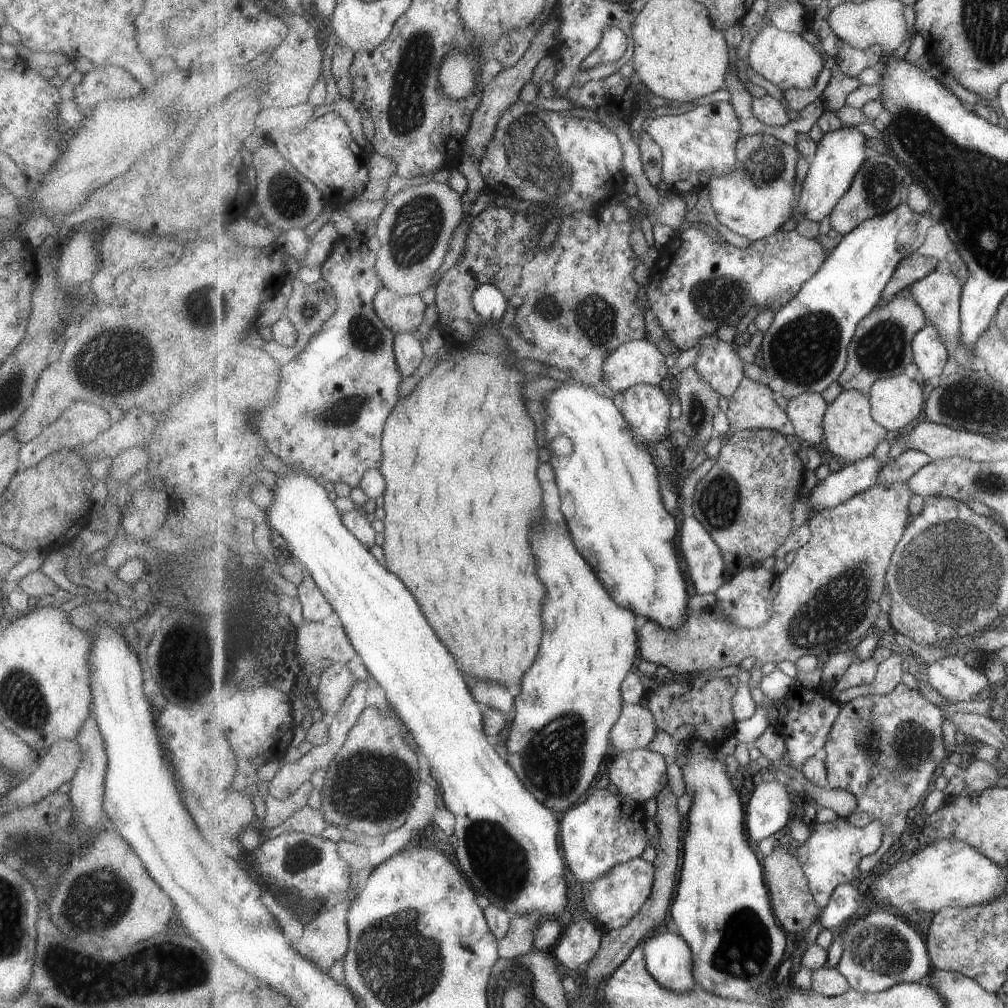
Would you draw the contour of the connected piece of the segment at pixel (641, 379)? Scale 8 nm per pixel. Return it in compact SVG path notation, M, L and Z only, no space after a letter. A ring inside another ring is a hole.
M635 339L618 346L604 362L604 390L623 394L635 385L663 385L668 382L670 367L665 361L665 354L649 339Z

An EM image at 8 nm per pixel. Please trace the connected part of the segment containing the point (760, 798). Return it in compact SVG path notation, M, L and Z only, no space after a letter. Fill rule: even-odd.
M777 780L763 782L752 792L746 807L746 829L754 845L783 830L793 820L792 790Z

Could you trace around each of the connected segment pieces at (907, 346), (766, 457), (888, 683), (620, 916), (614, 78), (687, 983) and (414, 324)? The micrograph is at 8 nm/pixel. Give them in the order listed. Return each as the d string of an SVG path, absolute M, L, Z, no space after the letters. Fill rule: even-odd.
M909 287L898 292L885 306L877 306L860 322L856 336L848 346L848 364L837 380L840 386L843 390L855 389L869 395L877 381L902 375L914 362L913 339L927 324L927 315Z
M775 429L733 432L716 463L697 483L692 514L713 535L726 560L726 576L756 569L773 556L793 528L793 502L806 474L791 438Z
M894 649L892 655L878 665L875 680L868 685L850 687L841 691L839 702L843 706L854 698L866 694L886 695L895 690L895 687L903 680L903 668L901 661L906 658L899 649Z
M640 857L632 858L615 866L607 876L582 887L585 910L602 926L603 931L615 933L640 913L644 902L651 896L655 879L656 868L653 862Z
M613 73L611 76L598 81L587 81L582 85L575 83L571 86L565 98L572 100L575 107L593 111L600 118L608 117L609 119L614 119L615 121L629 125L637 115L636 111L638 111L639 108L644 108L645 103L652 96L655 96L655 94L647 88L636 73L631 77ZM641 84L645 86L646 91L639 92L639 86L641 86Z
M661 929L646 938L645 942L649 972L665 988L678 993L688 993L699 988L693 974L692 947L683 937Z
M385 286L376 294L374 307L395 334L422 330L428 309L425 300L419 295L403 296Z

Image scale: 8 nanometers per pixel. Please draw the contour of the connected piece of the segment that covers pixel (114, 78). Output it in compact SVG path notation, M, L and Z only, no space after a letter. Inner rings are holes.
M94 66L72 89L73 102L85 117L92 115L95 104L103 99L131 98L142 91L140 82L118 66Z

